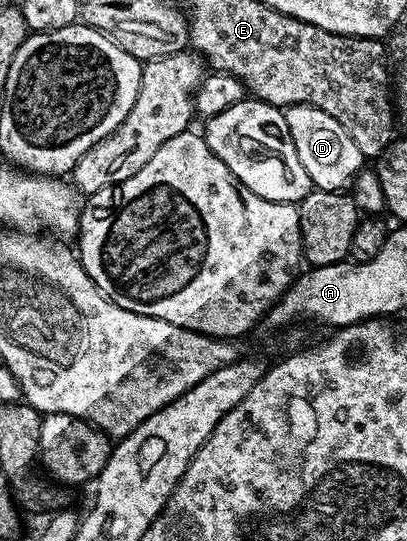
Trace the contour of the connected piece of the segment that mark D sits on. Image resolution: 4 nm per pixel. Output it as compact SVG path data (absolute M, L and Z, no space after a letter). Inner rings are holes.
M303 103L285 108L284 114L290 140L296 145L296 157L300 157L300 165L304 165L311 184L320 191L345 192L364 169L364 157L356 141L348 137L344 125L340 125L336 117L328 117L324 109Z

